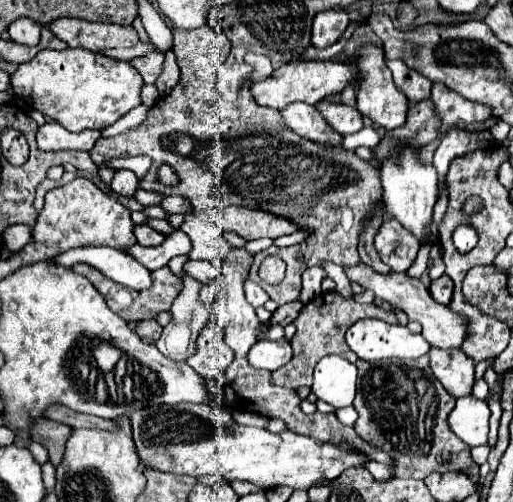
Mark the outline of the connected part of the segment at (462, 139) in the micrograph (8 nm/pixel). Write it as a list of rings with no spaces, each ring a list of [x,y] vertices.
[[[458,126],[448,128],[448,132],[440,140],[440,146],[438,146],[438,150],[434,154],[434,162],[432,162],[438,170],[440,182],[446,176],[448,166],[456,156],[462,156],[462,154],[466,154],[474,148],[482,148],[486,144],[494,144],[494,138],[490,132],[466,132]]]

